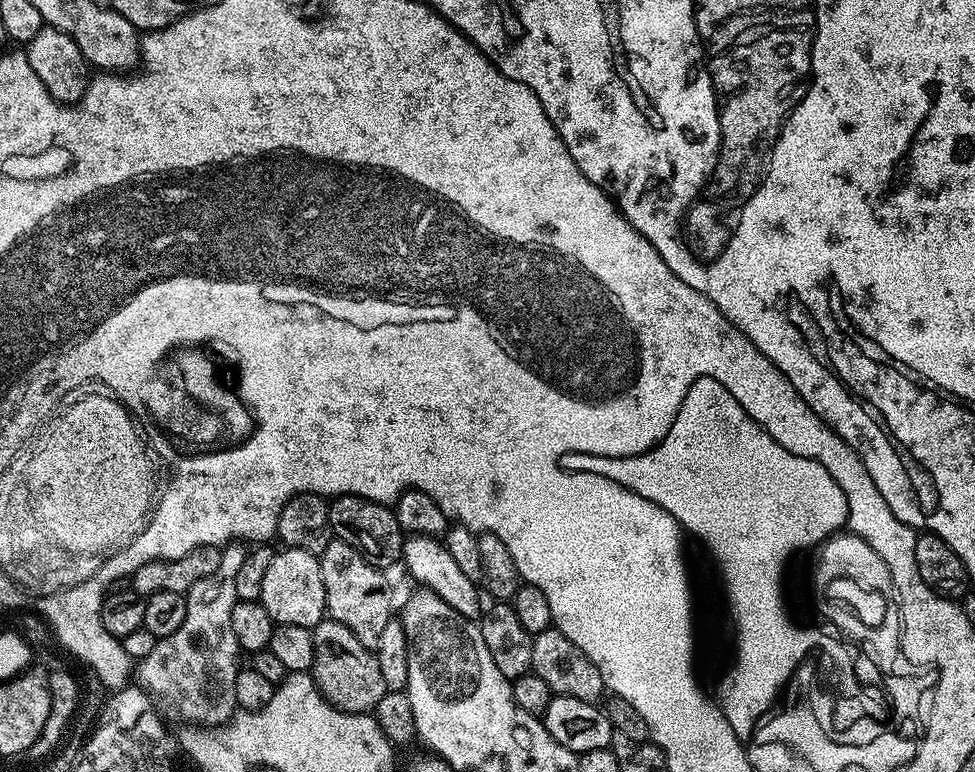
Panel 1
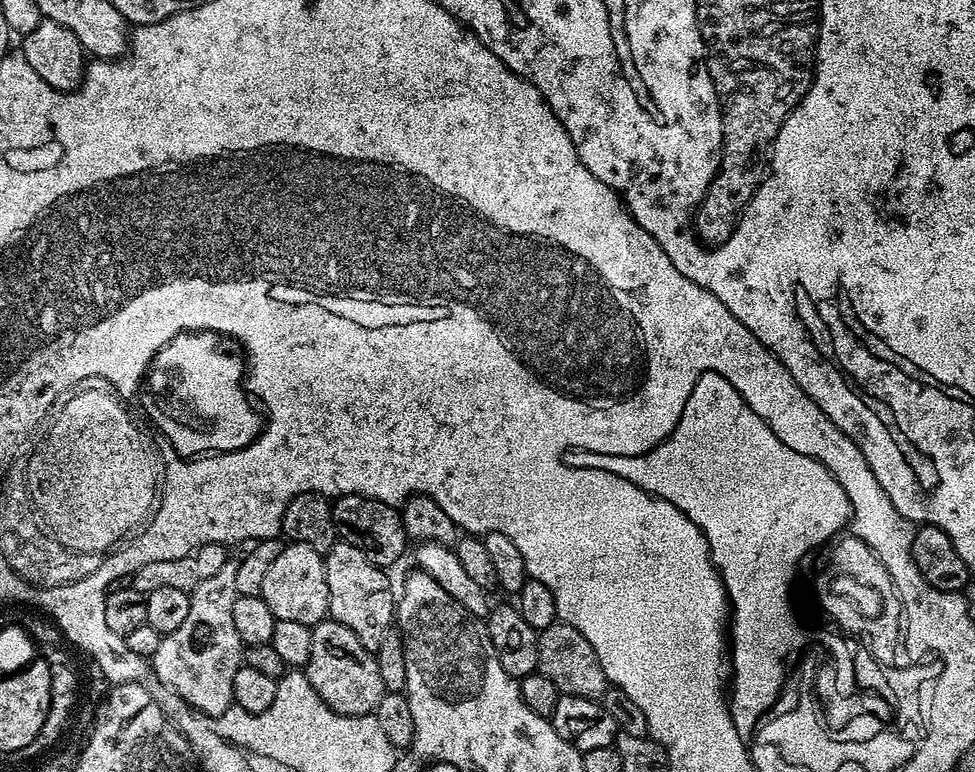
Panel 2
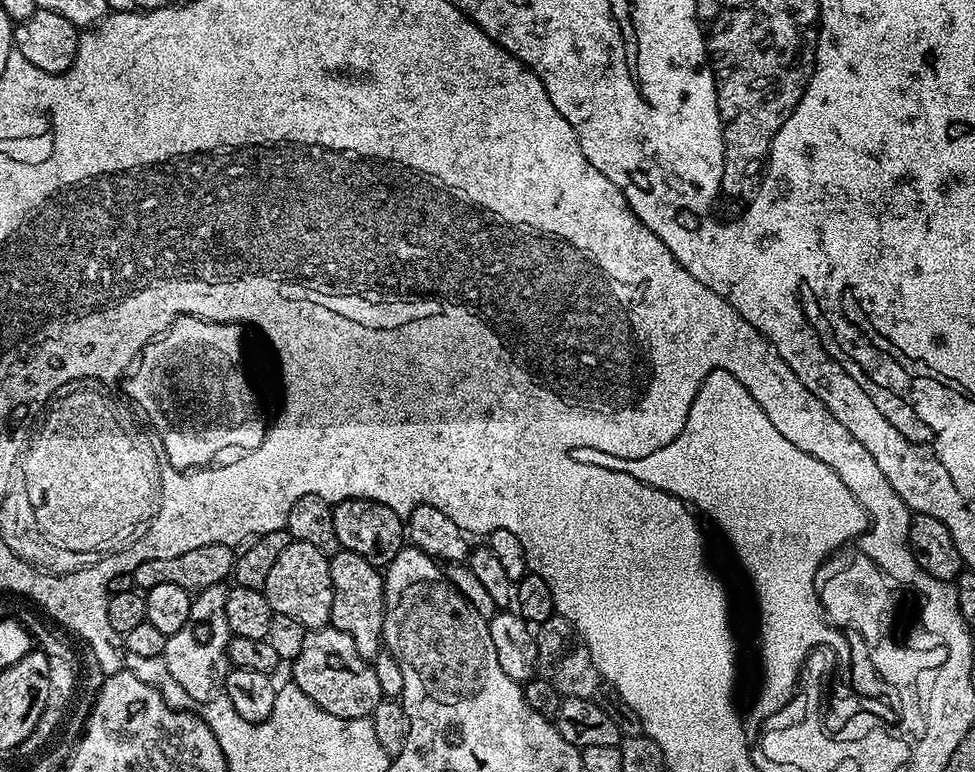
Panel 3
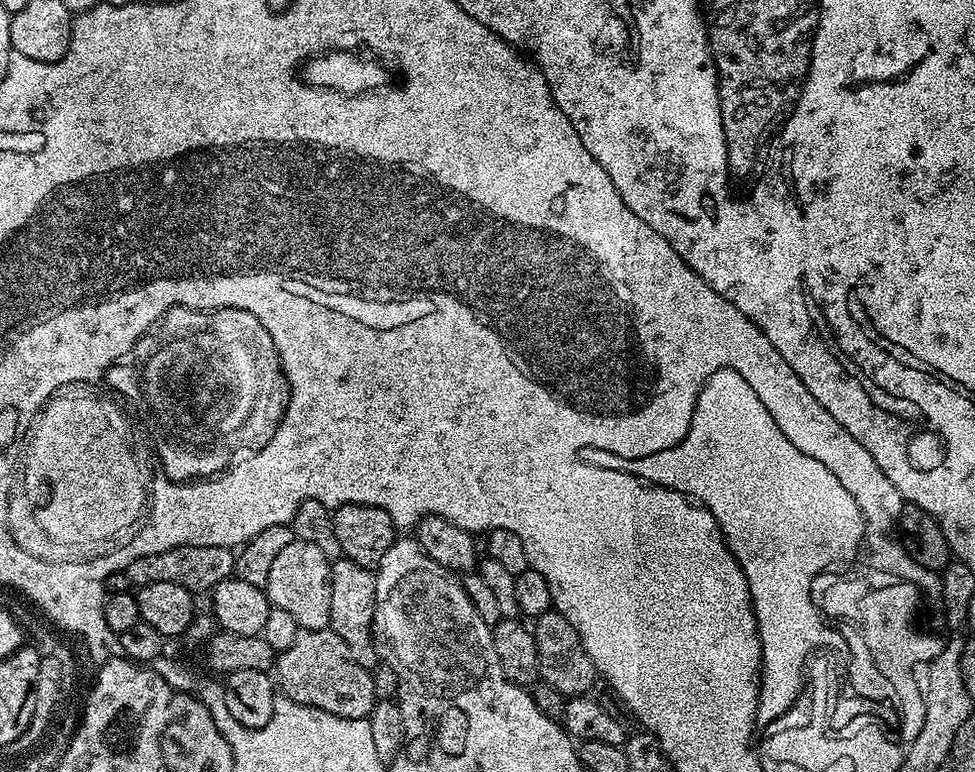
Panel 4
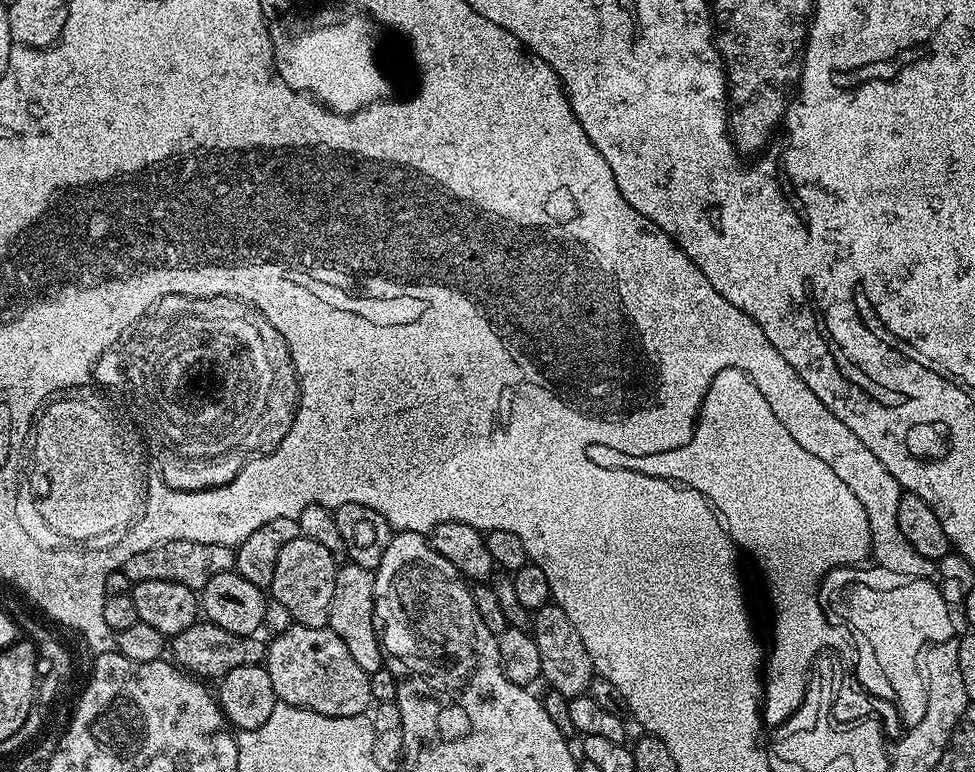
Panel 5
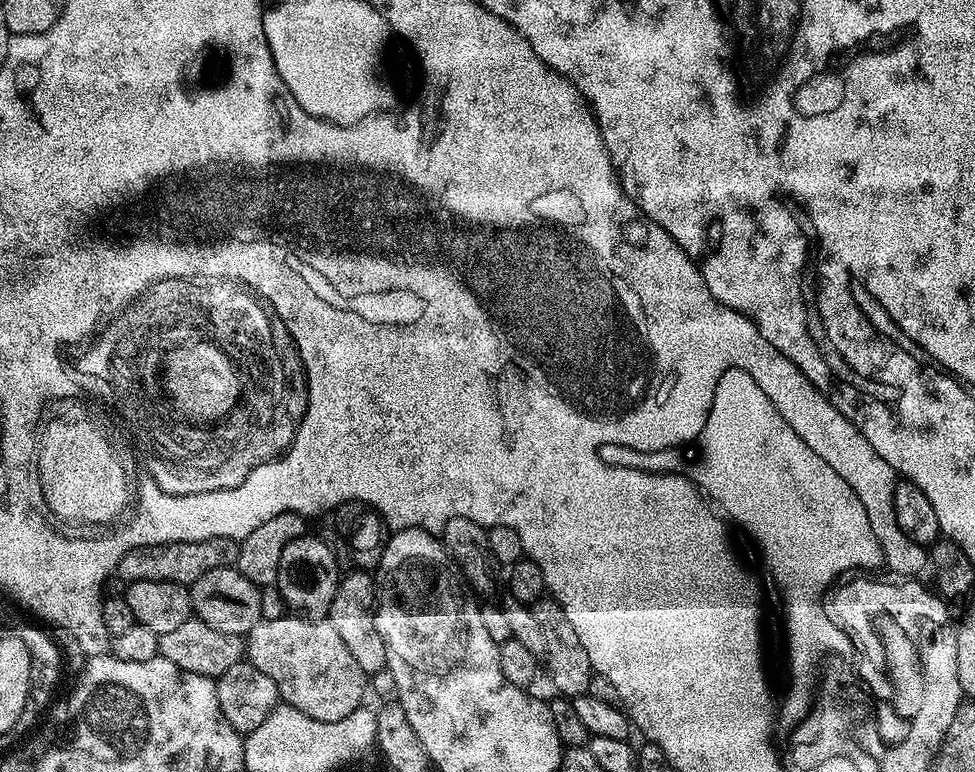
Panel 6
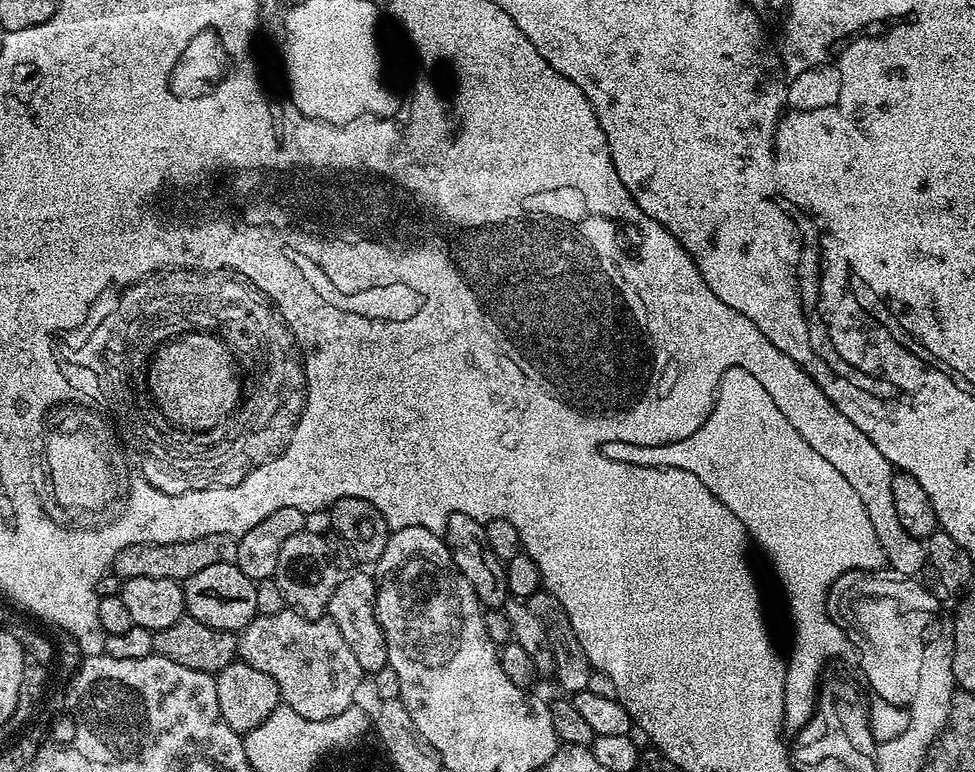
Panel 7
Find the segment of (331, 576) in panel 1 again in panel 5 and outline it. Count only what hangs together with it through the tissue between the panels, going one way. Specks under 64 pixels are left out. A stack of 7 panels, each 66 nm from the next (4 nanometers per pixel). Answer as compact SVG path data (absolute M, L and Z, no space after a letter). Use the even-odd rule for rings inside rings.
M351 562L341 563L334 578L334 598L330 598L328 619L328 627L334 634L338 634L338 638L342 638L342 642L346 642L346 650L350 650L354 662L358 662L358 666L362 666L362 670L369 674L377 672L386 664L374 626L375 585L376 573L373 569L363 568Z

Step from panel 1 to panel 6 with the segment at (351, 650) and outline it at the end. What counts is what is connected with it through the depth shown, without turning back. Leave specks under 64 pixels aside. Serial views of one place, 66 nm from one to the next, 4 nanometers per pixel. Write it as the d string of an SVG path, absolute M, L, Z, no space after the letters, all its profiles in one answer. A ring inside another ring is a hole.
M285 614L274 620L261 619L246 637L246 660L274 678L283 703L318 722L338 722L354 714L365 703L364 692L366 696L370 688L369 677L327 618L309 620Z

